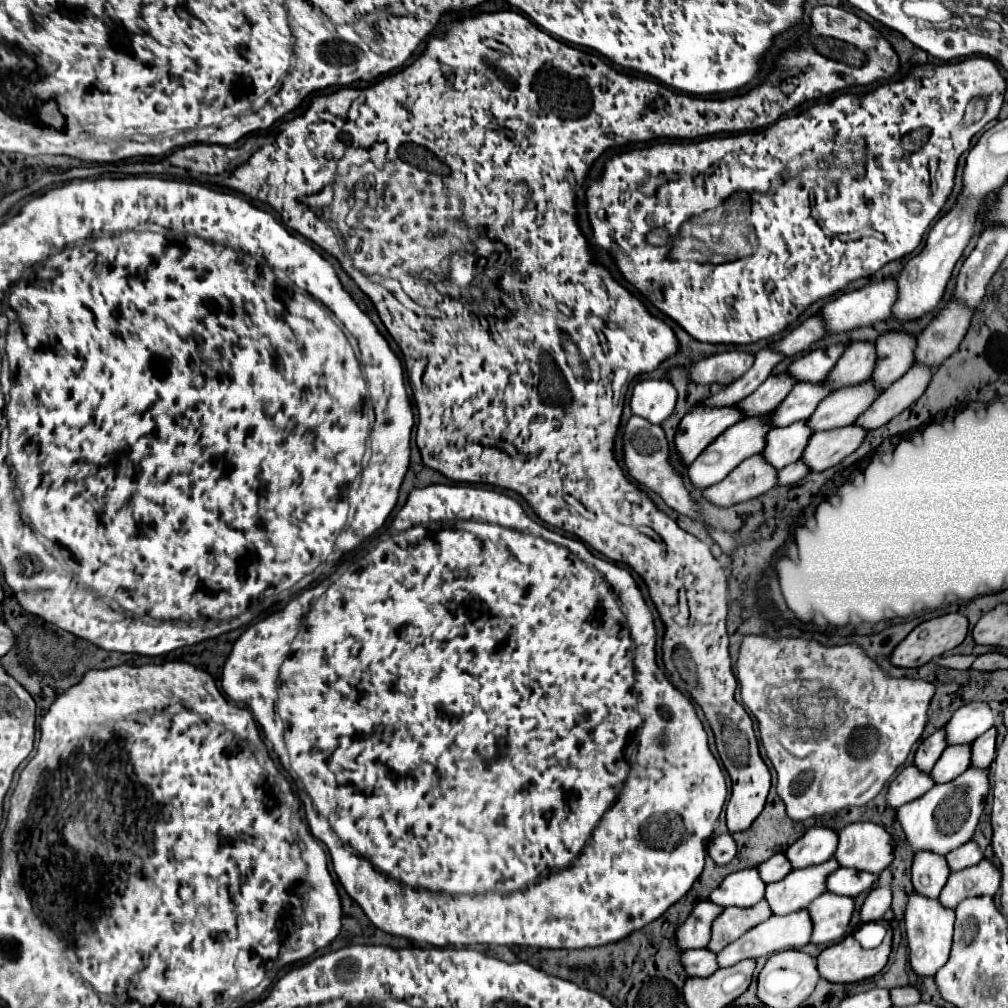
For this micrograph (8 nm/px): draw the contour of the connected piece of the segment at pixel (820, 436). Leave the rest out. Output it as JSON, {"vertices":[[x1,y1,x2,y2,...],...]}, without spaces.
{"vertices":[[854,425,832,429,830,433,814,433,800,461,810,471,826,471,848,457,864,441,864,437,866,433,862,433,862,429,854,429]]}

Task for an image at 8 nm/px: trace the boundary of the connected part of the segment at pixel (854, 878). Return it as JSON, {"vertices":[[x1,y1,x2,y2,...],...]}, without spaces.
{"vertices":[[836,869,826,877,826,893,844,895,844,897,856,897,858,893,868,891,878,875,872,873,858,873,856,869]]}

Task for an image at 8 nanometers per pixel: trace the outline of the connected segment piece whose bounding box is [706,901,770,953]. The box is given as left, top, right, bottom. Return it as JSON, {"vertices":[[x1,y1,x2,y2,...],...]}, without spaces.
{"vertices":[[760,901,758,905,754,905,750,909,738,909,738,907,724,909,712,923,712,937,706,945,706,949,714,951,714,953,724,949,726,945,730,945,740,935,744,935,748,929,756,927,758,923,766,921,768,917,770,917,770,907,766,905,766,901]]}

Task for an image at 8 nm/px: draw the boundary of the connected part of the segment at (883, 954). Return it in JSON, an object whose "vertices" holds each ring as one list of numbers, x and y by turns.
{"vertices":[[886,925,886,929,888,933,884,941,876,949,862,949,852,935,834,945,828,945,816,957,820,975,832,983,854,983,880,973,888,961,892,945,890,925]]}

